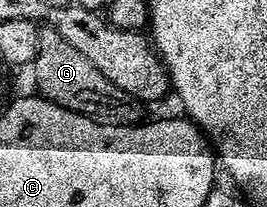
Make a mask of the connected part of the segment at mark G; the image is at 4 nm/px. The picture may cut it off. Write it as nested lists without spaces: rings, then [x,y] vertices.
[[[45,25],[38,28],[38,40],[36,41],[36,55],[32,64],[34,70],[34,83],[39,87],[41,98],[49,99],[51,103],[67,107],[69,111],[75,111],[81,115],[99,123],[125,123],[133,125],[143,118],[143,104],[132,98],[124,89],[112,85],[92,61],[85,59],[56,29]]]

